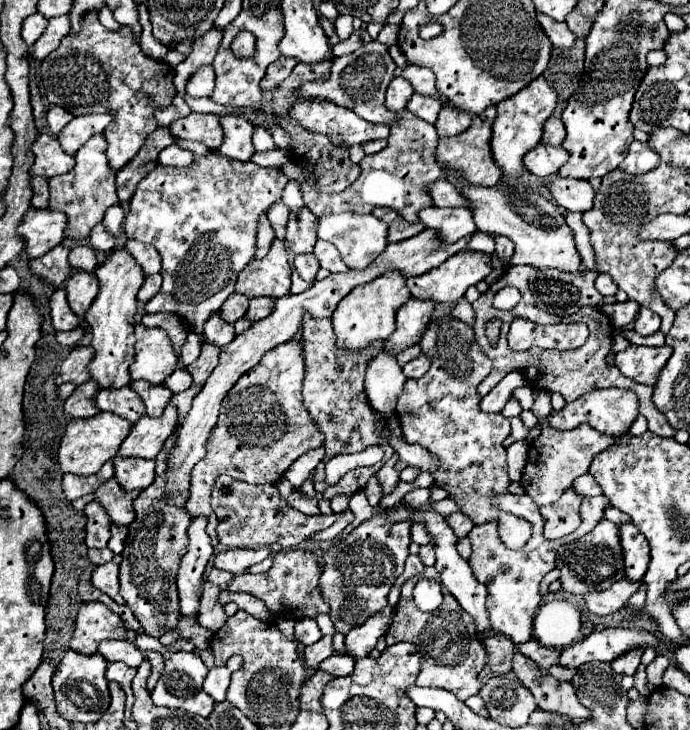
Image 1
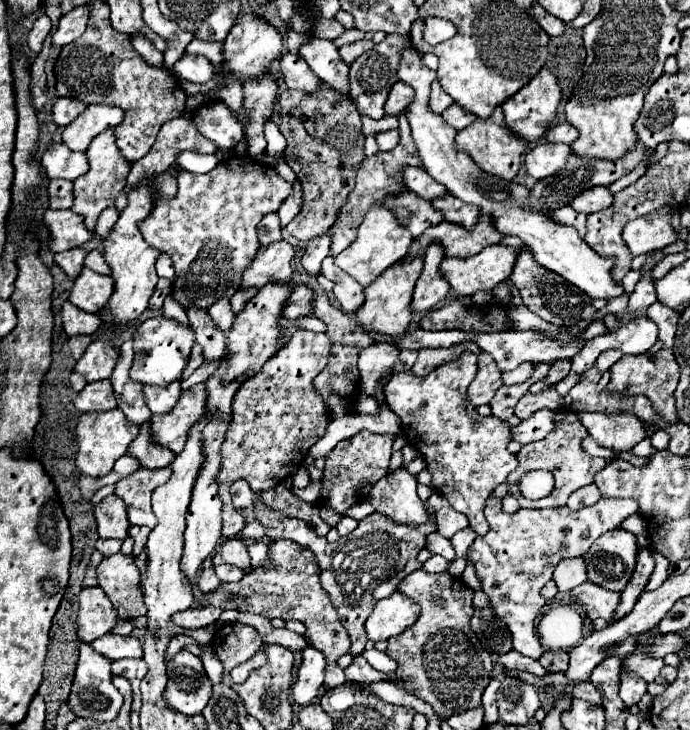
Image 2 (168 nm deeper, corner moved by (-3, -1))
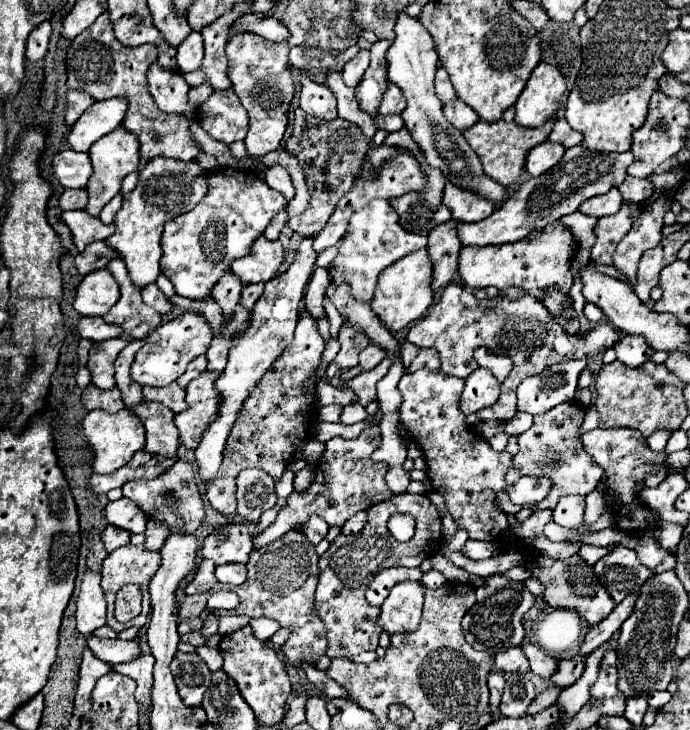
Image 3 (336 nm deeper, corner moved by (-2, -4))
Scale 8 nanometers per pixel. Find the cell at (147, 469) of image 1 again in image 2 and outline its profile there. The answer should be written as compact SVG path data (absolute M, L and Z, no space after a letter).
M148 421L144 425L140 425L140 435L130 445L128 455L138 459L142 469L162 469L162 467L168 467L168 463L172 463L172 459L174 459L174 453L166 451L164 447L154 445L152 439L150 439L150 431L148 429L150 429Z

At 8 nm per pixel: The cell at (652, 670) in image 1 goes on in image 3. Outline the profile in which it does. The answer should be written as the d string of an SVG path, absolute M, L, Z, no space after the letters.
M665 690L665 692L653 692L653 694L649 694L649 706L653 708L653 710L659 710L661 706L665 706L665 702L671 698L671 694Z

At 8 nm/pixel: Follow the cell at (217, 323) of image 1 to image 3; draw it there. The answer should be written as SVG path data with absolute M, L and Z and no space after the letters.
M227 270L223 274L223 278L219 278L217 286L213 286L213 294L211 296L223 308L225 316L231 316L233 308L237 306L237 302L241 298L241 290L243 290L241 280L231 270Z

